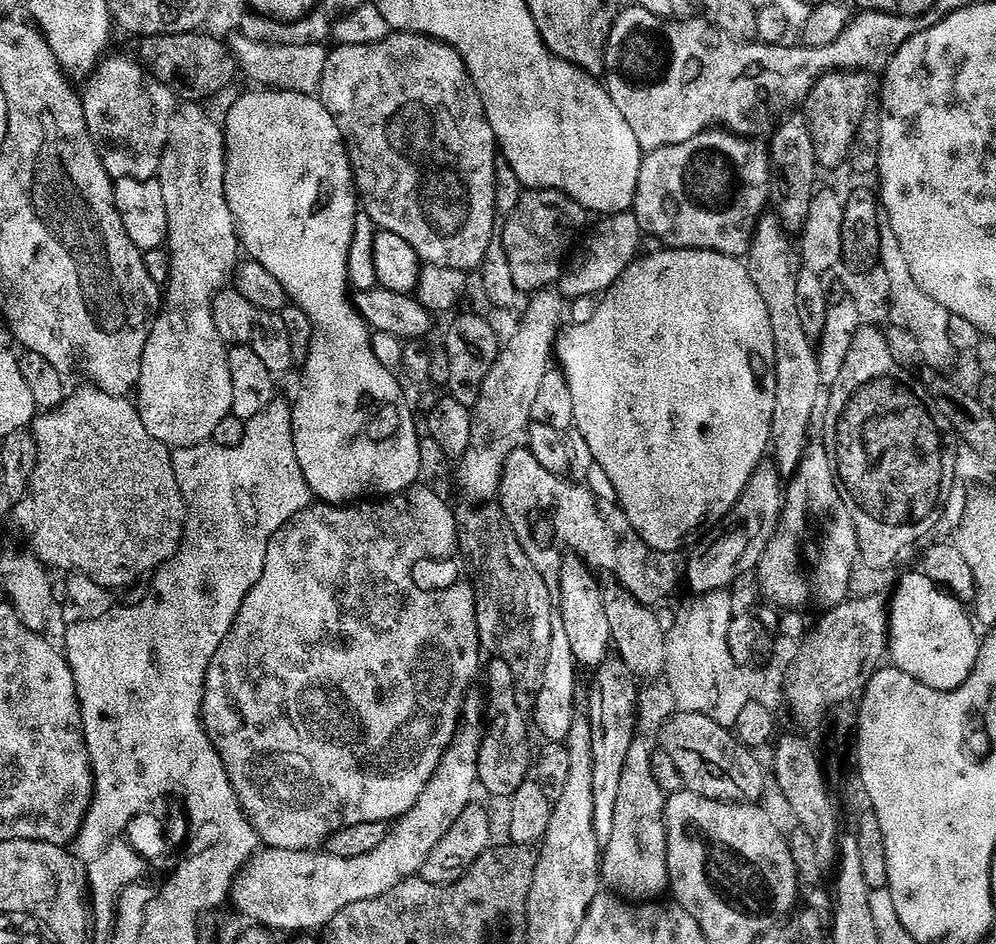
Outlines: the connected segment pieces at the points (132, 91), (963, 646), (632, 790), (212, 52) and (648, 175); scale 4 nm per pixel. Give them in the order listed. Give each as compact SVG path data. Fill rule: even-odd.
M101 59L87 80L83 81L82 111L86 130L100 156L106 174L117 180L151 181L160 171L160 162L152 152L152 135L156 132L156 108L144 85L146 72L135 59Z
M913 570L908 572L900 580L889 603L889 635L887 639L888 654L892 656L891 663L904 673L910 674L925 688L936 691L952 691L964 684L966 678L972 672L976 664L978 640L974 638L972 624L966 616L963 603L948 593L936 587L930 578L926 578L923 572Z
M636 738L627 751L626 762L622 768L618 798L614 802L613 829L608 841L602 844L599 879L609 893L615 894L629 902L656 902L663 892L670 888L668 879L668 835L664 830L664 805L666 792L660 789L656 776L652 773L652 752L649 741Z
M179 32L176 36L150 36L139 41L140 56L147 75L160 84L172 84L172 92L180 102L204 102L220 92L232 80L234 61L228 48L212 36Z
M705 130L688 142L659 148L640 161L637 174L634 217L641 229L661 240L672 250L702 248L743 257L752 243L754 221L761 215L760 192L756 189L756 148L751 139L723 130Z

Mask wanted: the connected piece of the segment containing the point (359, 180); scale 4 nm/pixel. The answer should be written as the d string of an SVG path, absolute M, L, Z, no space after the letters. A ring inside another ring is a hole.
M392 32L384 40L380 40L376 44L336 46L328 52L328 57L325 60L325 68L322 70L320 87L318 89L318 99L324 109L330 114L330 118L334 118L336 129L340 132L340 139L344 141L344 147L348 149L348 164L352 168L352 183L356 189L358 204L362 209L363 215L367 216L377 229L389 232L390 234L396 234L398 238L402 238L407 242L416 251L416 255L420 257L425 265L433 264L442 268L453 268L463 273L467 273L469 271L468 268L479 269L488 250L488 243L490 243L494 235L491 220L492 207L496 204L496 160L498 164L498 145L496 136L490 130L487 118L485 118L483 111L478 107L477 97L474 95L474 89L469 81L468 72L464 68L462 61L460 61L460 55L457 52L453 52L447 44L442 44L439 40L431 40L428 36L417 36L414 32Z

